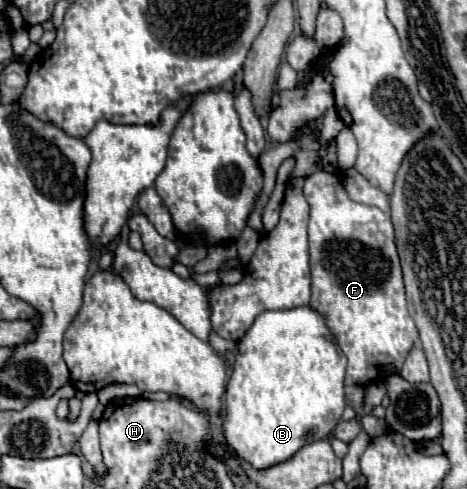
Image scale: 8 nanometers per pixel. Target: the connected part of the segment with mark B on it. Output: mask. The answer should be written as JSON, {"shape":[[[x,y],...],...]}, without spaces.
{"shape":[[[310,307],[264,311],[248,329],[244,339],[240,339],[234,369],[226,385],[226,409],[222,419],[226,445],[230,445],[230,449],[242,461],[248,461],[254,469],[262,471],[292,459],[304,445],[326,439],[346,407],[344,373],[346,359],[340,355],[338,345],[320,313],[312,311]]]}

